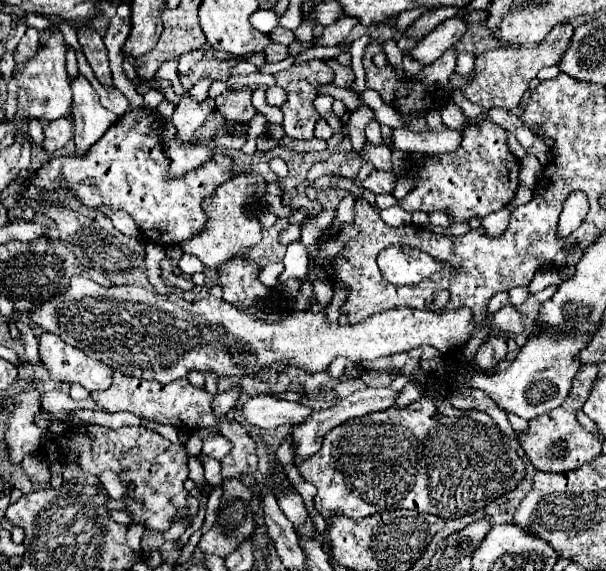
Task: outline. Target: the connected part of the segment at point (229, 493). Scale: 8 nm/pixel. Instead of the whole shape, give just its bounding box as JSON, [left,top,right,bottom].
[222,480,252,504]

